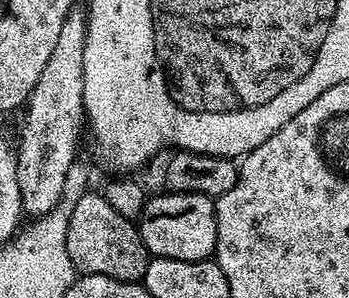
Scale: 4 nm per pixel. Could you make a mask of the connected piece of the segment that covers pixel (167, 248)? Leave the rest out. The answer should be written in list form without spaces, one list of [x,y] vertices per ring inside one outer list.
[[[161,192],[147,197],[142,217],[137,219],[138,233],[146,249],[156,258],[172,260],[207,261],[216,248],[218,225],[214,211],[215,199],[202,194],[173,194]]]

